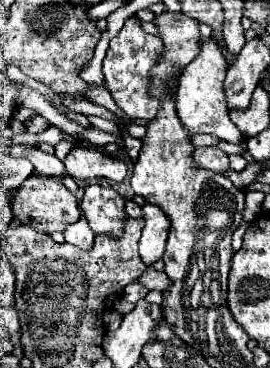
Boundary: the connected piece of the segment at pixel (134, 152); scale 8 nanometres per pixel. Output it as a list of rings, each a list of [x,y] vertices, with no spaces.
[[[119,118],[114,121],[118,123],[118,126],[122,131],[123,141],[125,145],[124,148],[134,164],[138,159],[139,152],[142,147],[142,141],[140,139],[131,138],[125,125],[120,121]]]

